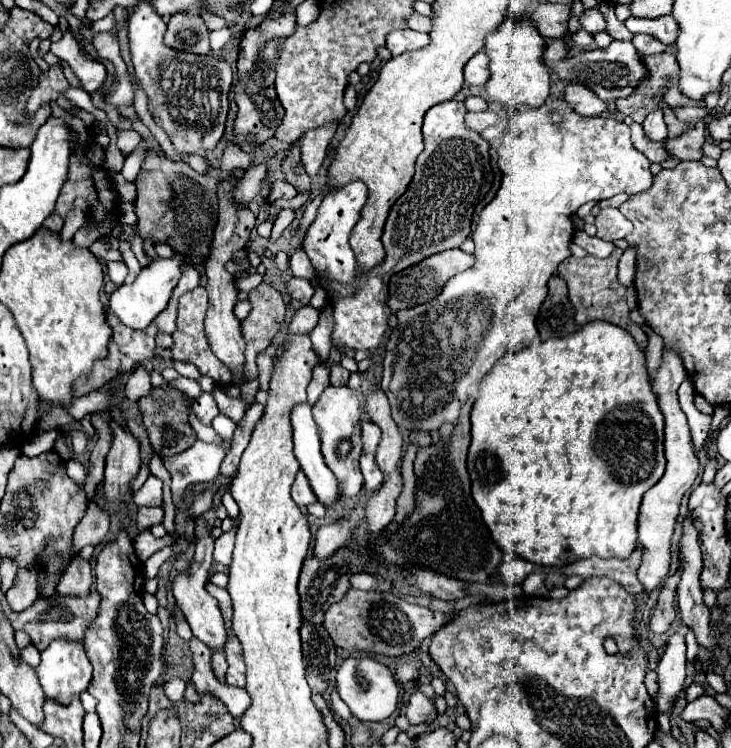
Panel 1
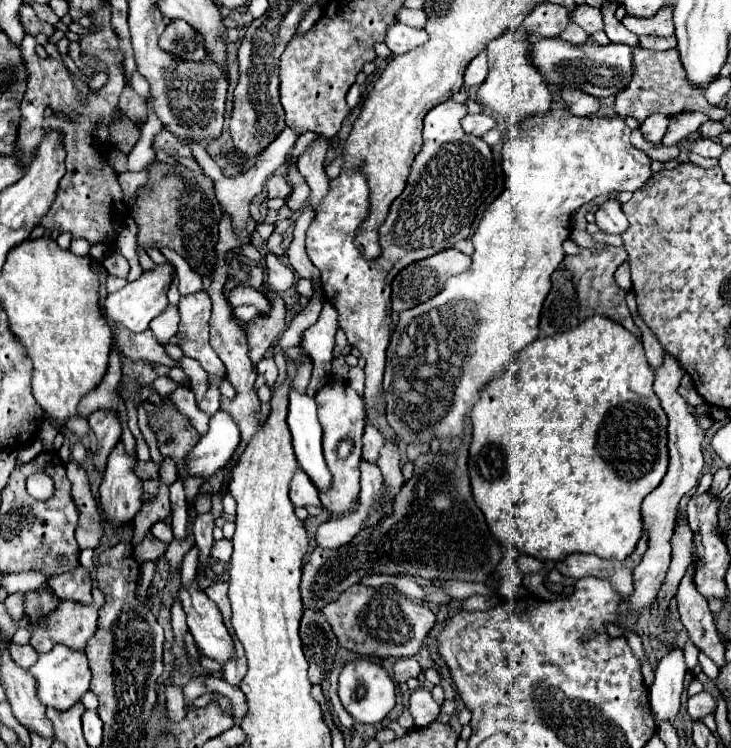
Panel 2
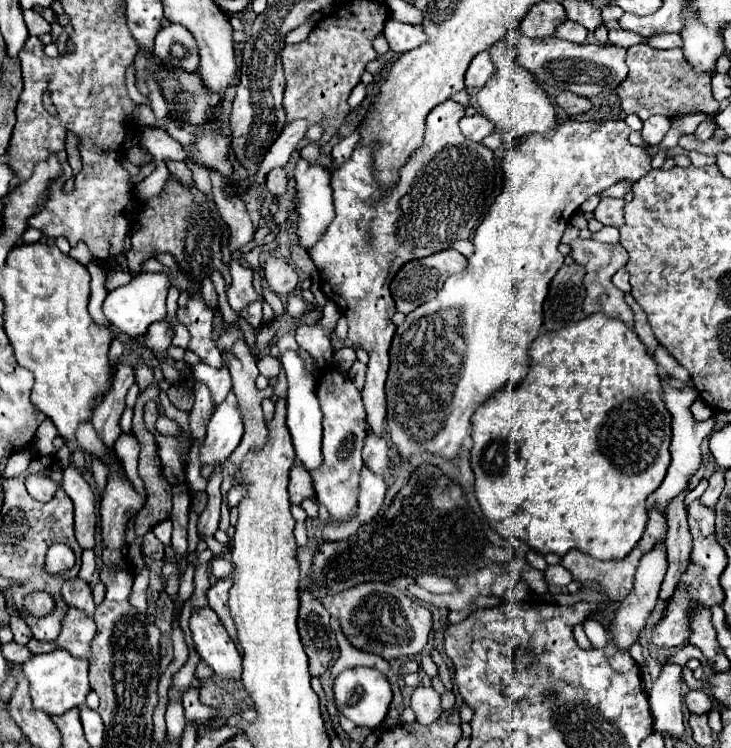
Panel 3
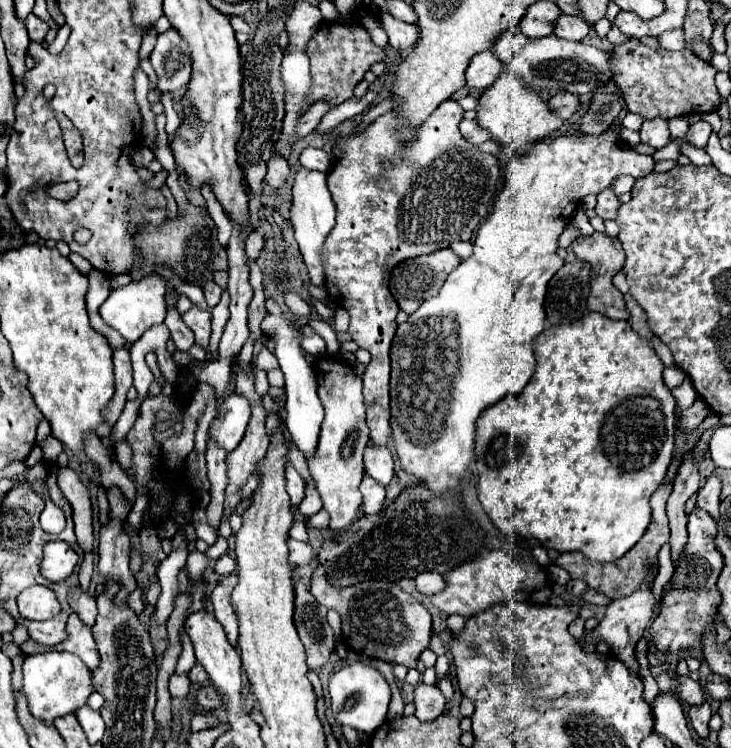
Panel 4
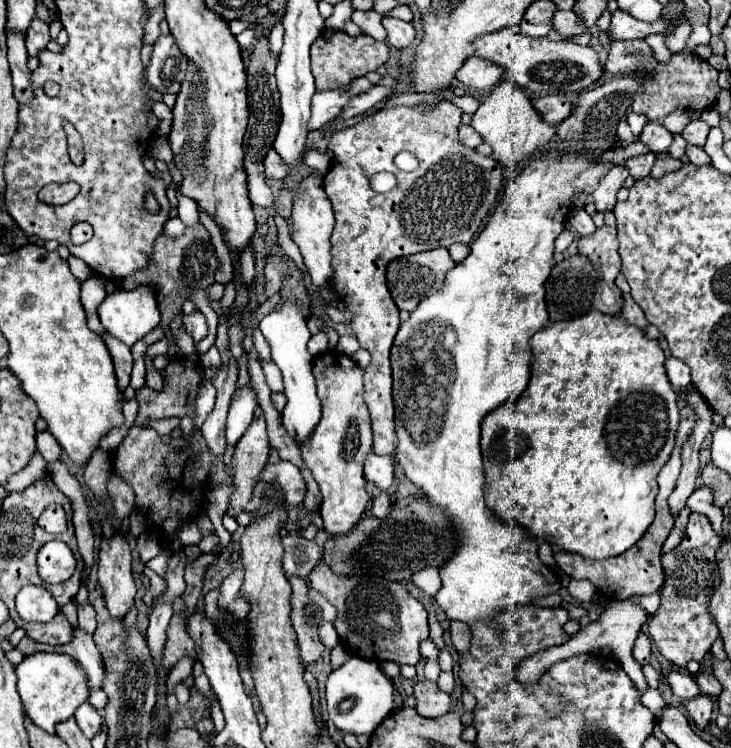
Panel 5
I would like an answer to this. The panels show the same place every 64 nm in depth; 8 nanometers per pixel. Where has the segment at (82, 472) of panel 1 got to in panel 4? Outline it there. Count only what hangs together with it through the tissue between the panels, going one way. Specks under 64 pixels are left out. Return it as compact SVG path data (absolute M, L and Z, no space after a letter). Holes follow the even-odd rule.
M60 468L58 470L58 486L72 504L74 510L74 530L78 544L84 552L92 550L94 542L94 528L92 528L92 502L86 484L80 480L80 476L72 468Z

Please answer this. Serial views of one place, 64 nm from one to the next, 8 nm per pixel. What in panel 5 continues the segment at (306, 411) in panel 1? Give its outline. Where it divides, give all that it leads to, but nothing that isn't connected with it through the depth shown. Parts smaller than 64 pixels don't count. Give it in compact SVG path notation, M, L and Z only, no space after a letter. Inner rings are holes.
M294 298L284 300L284 304L276 312L262 318L258 328L264 334L264 338L268 340L270 348L272 348L272 360L276 362L276 366L282 370L282 376L284 376L284 394L288 398L286 408L282 412L284 426L296 442L306 444L308 436L314 432L316 424L322 418L322 406L316 396L316 382L314 382L314 374L312 374L312 356L306 348L306 344L310 340L310 330L306 328L304 308L302 308L302 304L296 304Z

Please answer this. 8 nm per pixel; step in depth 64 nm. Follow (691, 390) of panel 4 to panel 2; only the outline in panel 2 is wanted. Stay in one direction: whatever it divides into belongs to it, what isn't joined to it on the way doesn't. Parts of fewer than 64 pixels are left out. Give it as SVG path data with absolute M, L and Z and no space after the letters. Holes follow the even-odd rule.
M666 354L664 362L656 368L656 380L654 380L654 392L668 416L668 456L670 456L670 466L666 476L662 478L660 486L652 490L644 502L642 502L642 520L644 520L644 532L648 534L648 550L644 552L642 562L636 566L634 580L636 580L636 592L628 598L628 608L632 616L638 616L644 608L648 608L660 590L662 580L666 578L668 566L670 566L670 538L674 534L674 524L678 516L678 502L686 492L690 492L702 474L704 460L702 460L702 450L700 442L704 438L704 432L698 428L696 420L688 414L687 401L676 392L680 386L680 380L684 376L684 370L674 356Z

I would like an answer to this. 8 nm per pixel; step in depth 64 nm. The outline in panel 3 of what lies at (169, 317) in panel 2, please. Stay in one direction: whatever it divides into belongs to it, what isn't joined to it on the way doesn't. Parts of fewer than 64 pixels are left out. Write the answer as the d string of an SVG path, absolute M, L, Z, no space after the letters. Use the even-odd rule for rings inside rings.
M168 318L158 320L156 324L150 324L146 332L146 348L156 350L156 352L166 352L174 336L174 326Z

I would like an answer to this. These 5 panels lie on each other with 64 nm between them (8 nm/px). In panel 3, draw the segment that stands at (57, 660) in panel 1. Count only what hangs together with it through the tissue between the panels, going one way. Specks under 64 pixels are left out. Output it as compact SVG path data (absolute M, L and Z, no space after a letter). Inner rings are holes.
M52 650L48 654L38 654L22 666L22 672L30 680L30 694L34 708L44 710L46 714L64 714L70 708L82 706L86 694L90 692L88 684L88 660L72 656L68 650Z

